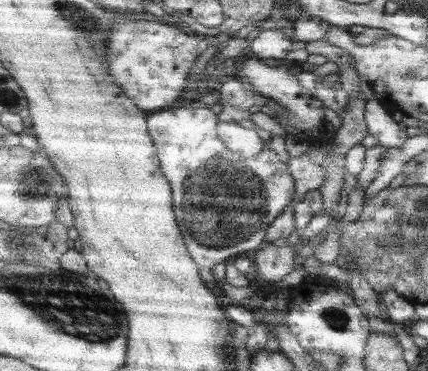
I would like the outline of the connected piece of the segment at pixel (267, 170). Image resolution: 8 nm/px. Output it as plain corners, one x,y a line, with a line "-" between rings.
179,107
179,109
173,109
173,111
160,110
159,112
155,112
155,115
149,115
149,133
151,133
153,142
155,142
155,146
157,147
157,156
159,156
161,169
165,169
165,177
169,177
169,181
171,181
173,205
176,210
177,221
179,222
184,240
188,245
188,250
199,266
200,274
205,277
206,282
215,282
215,277
212,272
214,265
225,263
225,261
231,259
231,257
237,258
244,256
247,251
257,249
257,247
266,240
268,229
272,227
273,222
286,211
289,205
294,203
296,197
296,179
293,177
289,166
279,159
279,155
277,155
273,149
266,148
259,156
253,157
251,160
241,158
241,155
229,150
228,147
225,146
225,143
221,141
218,129
220,122
220,117
215,111
211,111
211,109
199,109
199,107

